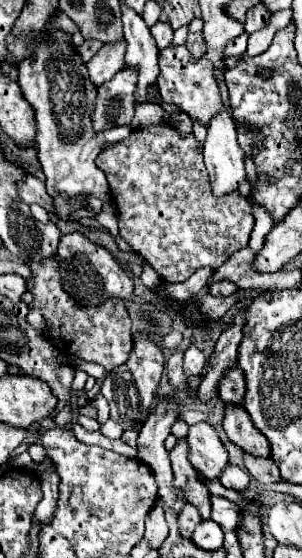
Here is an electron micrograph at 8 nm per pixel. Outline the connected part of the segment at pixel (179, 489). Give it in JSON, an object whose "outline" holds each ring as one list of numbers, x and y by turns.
{"outline":[[180,439,176,447,170,451,172,471,174,471,174,487,176,495,186,503,194,505,202,519,210,517,210,499,208,489,198,481,198,473,186,463,186,439]]}

